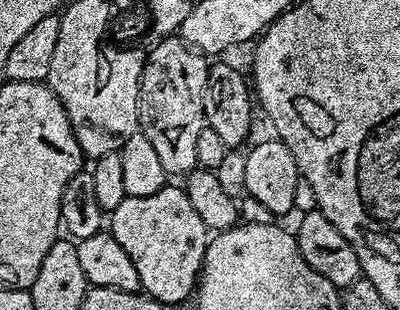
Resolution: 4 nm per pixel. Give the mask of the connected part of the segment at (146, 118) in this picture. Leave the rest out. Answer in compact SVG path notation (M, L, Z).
M179 35L165 36L155 43L152 49L147 49L140 75L139 131L150 138L169 177L183 178L197 167L198 134L206 126L202 94L206 90L209 61Z

